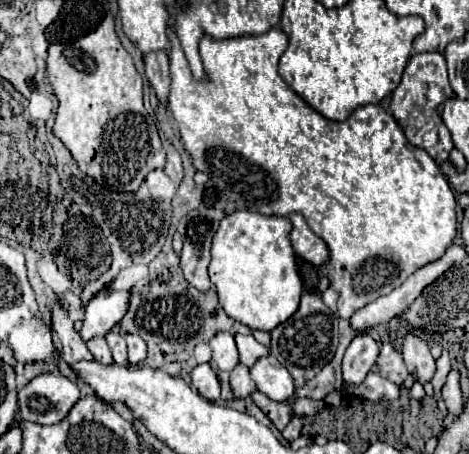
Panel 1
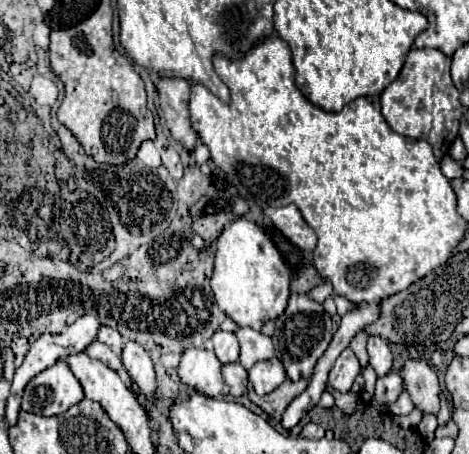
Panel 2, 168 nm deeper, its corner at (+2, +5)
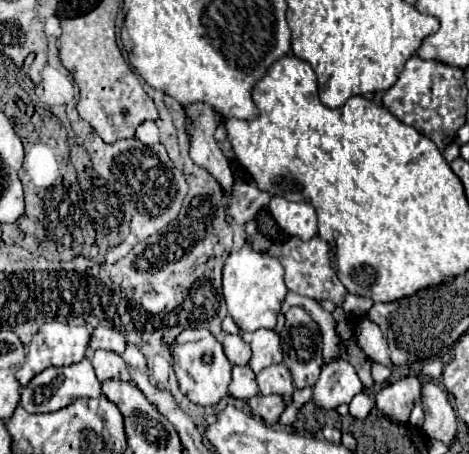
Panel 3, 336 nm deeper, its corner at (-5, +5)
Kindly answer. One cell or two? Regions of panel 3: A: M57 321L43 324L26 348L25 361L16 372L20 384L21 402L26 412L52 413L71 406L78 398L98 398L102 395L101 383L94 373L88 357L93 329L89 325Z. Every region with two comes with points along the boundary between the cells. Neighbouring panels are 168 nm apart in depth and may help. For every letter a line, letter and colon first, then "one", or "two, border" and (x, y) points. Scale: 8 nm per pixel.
A: two, border (87, 356), (69, 365), (52, 365), (47, 367), (22, 388)

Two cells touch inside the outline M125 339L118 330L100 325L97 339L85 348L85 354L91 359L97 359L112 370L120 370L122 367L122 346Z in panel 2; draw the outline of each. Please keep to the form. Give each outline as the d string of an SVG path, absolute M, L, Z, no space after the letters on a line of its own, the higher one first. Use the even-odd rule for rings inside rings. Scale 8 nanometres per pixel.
M100 325L96 342L101 342L106 346L109 346L110 350L112 350L115 355L121 355L125 339L118 330Z
M94 341L92 344L89 344L84 351L89 358L103 362L105 366L108 366L112 370L117 371L122 367L122 358L120 358L120 355L115 355L115 353L110 350L109 346L101 342Z

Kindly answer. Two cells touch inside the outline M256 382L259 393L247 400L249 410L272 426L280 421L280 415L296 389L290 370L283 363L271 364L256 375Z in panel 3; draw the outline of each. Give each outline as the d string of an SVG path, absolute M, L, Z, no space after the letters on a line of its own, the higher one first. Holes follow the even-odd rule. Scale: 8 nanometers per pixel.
M283 363L271 364L271 366L262 369L256 375L256 382L260 394L264 396L280 394L284 396L286 402L291 401L292 394L296 389L290 370Z
M258 393L256 396L247 400L249 410L253 415L260 416L267 425L273 425L280 421L280 415L284 412L287 402L283 395L270 394L264 396Z

